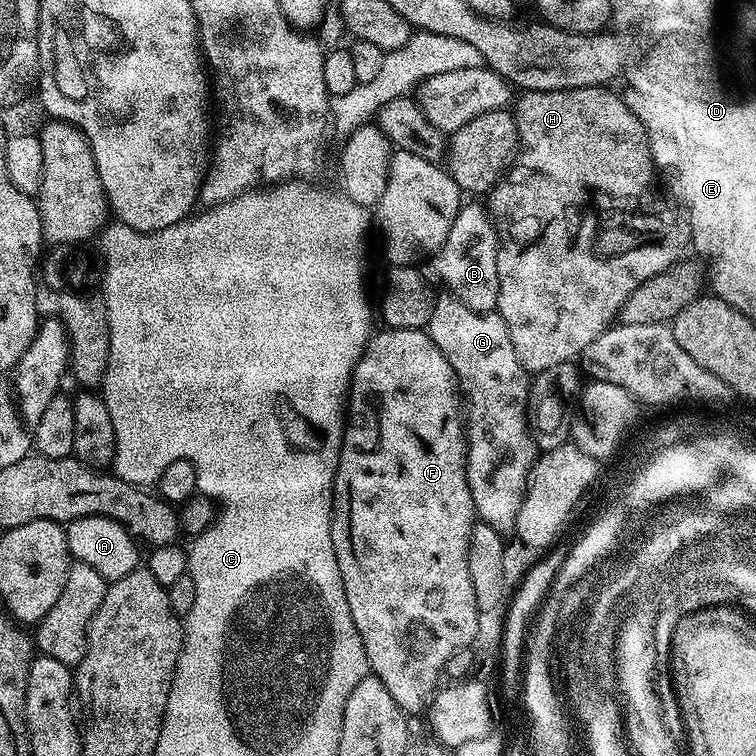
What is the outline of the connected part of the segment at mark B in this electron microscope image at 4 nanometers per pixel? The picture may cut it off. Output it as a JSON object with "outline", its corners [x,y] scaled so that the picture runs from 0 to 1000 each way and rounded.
{"outline":[[[610,269],[606,283],[601,288],[601,299],[595,299],[595,310],[590,310],[590,320],[574,340],[577,354],[582,358],[582,370],[597,390],[622,405],[628,413],[653,413],[659,405],[659,331],[661,315],[656,311],[656,298],[646,284],[639,269]]]}

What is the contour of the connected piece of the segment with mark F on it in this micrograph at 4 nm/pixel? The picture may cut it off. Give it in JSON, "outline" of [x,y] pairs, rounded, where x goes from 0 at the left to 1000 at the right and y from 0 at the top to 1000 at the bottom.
{"outline":[[[509,433],[507,438],[499,438],[488,448],[481,467],[476,470],[476,476],[471,481],[471,488],[466,492],[466,507],[460,509],[455,578],[444,618],[444,636],[439,640],[439,716],[442,733],[447,738],[447,754],[452,759],[452,770],[458,780],[458,796],[463,796],[463,812],[479,844],[491,893],[508,903],[516,913],[516,921],[526,929],[526,934],[536,944],[546,944],[545,942],[556,940],[560,943],[570,933],[573,919],[583,903],[581,899],[585,899],[590,876],[595,876],[595,865],[628,853],[630,835],[635,831],[638,816],[630,808],[627,775],[622,775],[619,718],[631,680],[624,667],[616,627],[619,594],[616,566],[611,560],[611,529],[606,522],[603,496],[595,479],[590,479],[585,463],[574,458],[565,438],[554,434],[526,437],[516,433]]]}

